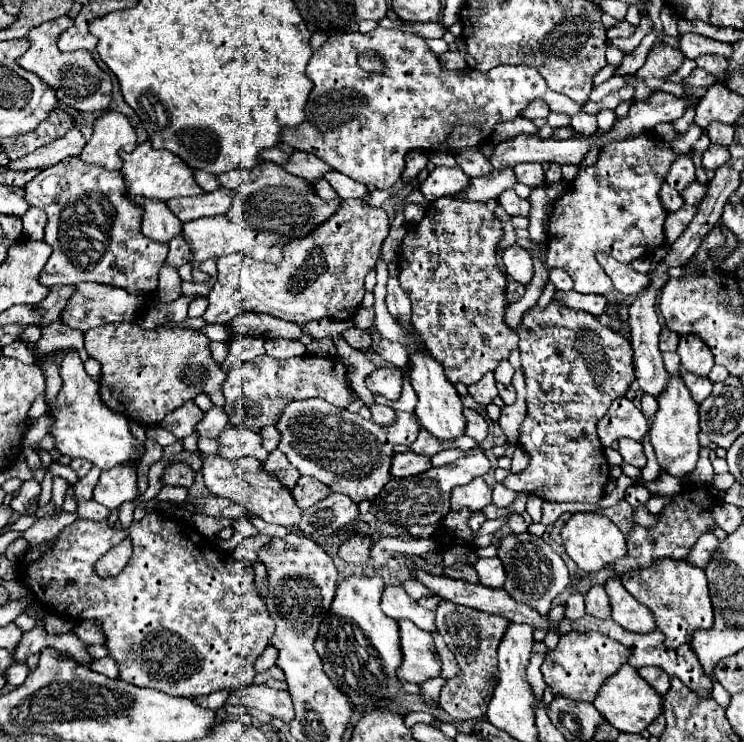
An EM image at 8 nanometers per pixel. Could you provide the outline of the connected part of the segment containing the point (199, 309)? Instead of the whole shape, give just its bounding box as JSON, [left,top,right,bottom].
[188,297,208,317]

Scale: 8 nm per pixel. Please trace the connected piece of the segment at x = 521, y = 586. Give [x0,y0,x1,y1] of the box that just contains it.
[498,533,570,615]

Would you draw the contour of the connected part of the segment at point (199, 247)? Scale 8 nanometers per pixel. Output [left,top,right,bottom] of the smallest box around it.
[182,161,342,267]

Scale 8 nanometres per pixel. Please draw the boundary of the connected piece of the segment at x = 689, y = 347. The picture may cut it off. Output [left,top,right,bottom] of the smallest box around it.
[678,335,714,377]

